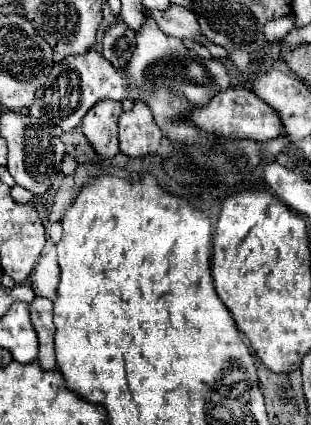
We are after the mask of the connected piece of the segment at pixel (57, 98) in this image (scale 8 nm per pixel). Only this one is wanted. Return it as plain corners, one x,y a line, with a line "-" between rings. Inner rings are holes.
145,17
145,23
137,31
137,47
133,51
133,57
125,73
115,71
115,68
93,49
87,55
67,57
61,63
53,65
47,83
43,87
43,95
41,99
35,99
35,103
29,107
29,115
33,119
41,119
47,125
57,125
63,131
71,131
79,127
85,113
103,99
113,99
113,101
129,99
135,103
147,91
169,89
175,95
185,97
191,105
201,107
215,93
227,87
229,87
229,75
221,61
193,59
191,51
183,45
181,39
165,35
157,27
153,17

